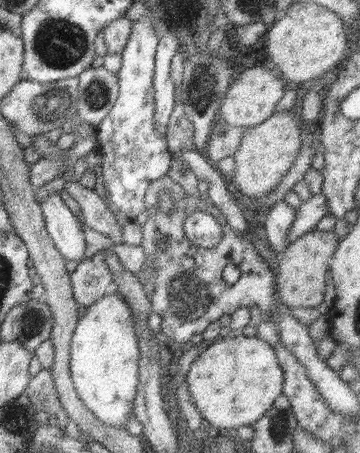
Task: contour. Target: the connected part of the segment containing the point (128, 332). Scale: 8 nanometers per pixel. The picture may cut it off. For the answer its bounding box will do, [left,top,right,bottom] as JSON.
[69,293,139,427]

